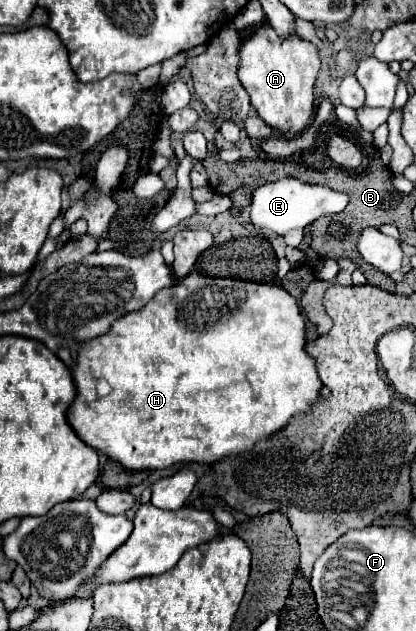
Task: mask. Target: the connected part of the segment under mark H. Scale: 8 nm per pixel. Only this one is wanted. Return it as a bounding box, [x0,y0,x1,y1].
[66,272,322,470]

